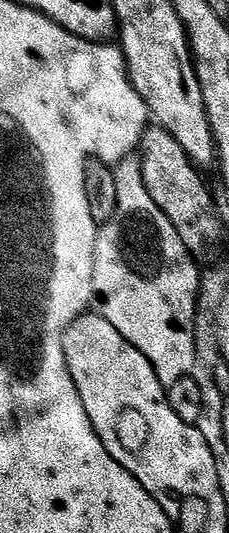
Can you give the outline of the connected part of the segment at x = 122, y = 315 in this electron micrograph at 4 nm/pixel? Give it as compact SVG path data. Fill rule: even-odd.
M144 180L130 182L128 189L130 195L118 202L121 209L132 214L129 220L119 221L122 230L121 241L129 241L132 244L144 243L145 248L131 248L124 242L114 246L112 260L116 260L116 256L123 253L124 280L132 280L132 284L100 284L100 289L94 293L96 299L94 308L102 314L102 318L106 318L106 322L110 322L110 326L114 326L114 330L118 330L118 334L122 334L122 338L129 340L146 357L150 366L154 366L154 374L158 374L158 382L162 382L162 386L168 389L184 376L192 375L195 354L196 297L199 294L202 268L196 265L197 257L186 250L182 238L178 238L178 230L174 230L170 218L166 218L162 210L156 212L158 206L154 198L150 198ZM141 208L144 208L142 213L136 215ZM132 255L136 257L135 262L131 261Z

